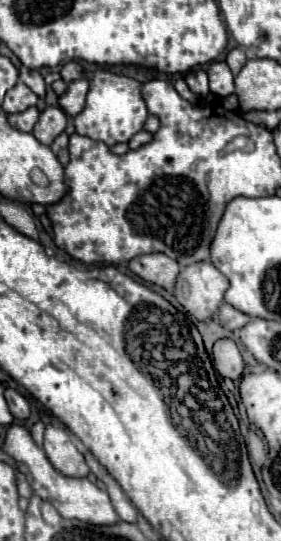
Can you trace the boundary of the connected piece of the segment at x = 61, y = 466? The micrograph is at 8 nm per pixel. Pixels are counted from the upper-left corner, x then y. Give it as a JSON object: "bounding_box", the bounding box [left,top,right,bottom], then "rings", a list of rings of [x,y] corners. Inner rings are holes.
{"bounding_box":[44,425,90,477],"rings":[[[46,425],[44,453],[54,469],[66,477],[88,477],[90,469],[72,437],[54,425]]]}

